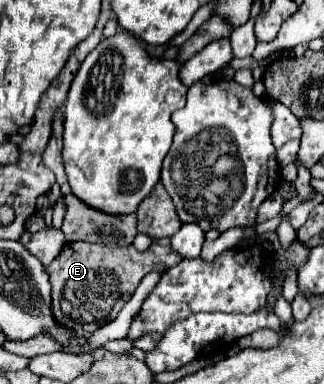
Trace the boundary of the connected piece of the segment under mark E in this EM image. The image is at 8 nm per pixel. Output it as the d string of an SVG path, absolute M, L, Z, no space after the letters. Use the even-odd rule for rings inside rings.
M169 237L167 239L153 239L153 243L149 245L147 251L137 251L133 245L127 245L125 249L111 249L105 245L93 245L93 243L83 243L83 241L67 243L63 247L63 253L59 253L59 257L55 257L55 261L51 265L47 265L47 271L51 275L51 287L53 287L53 295L51 295L53 297L53 315L57 317L57 321L61 325L65 325L77 333L91 335L99 327L115 321L117 313L131 299L137 285L141 283L141 279L147 273L151 273L151 271L165 273L167 269L177 265L181 259L183 257L179 257L179 253L175 253L171 249Z

